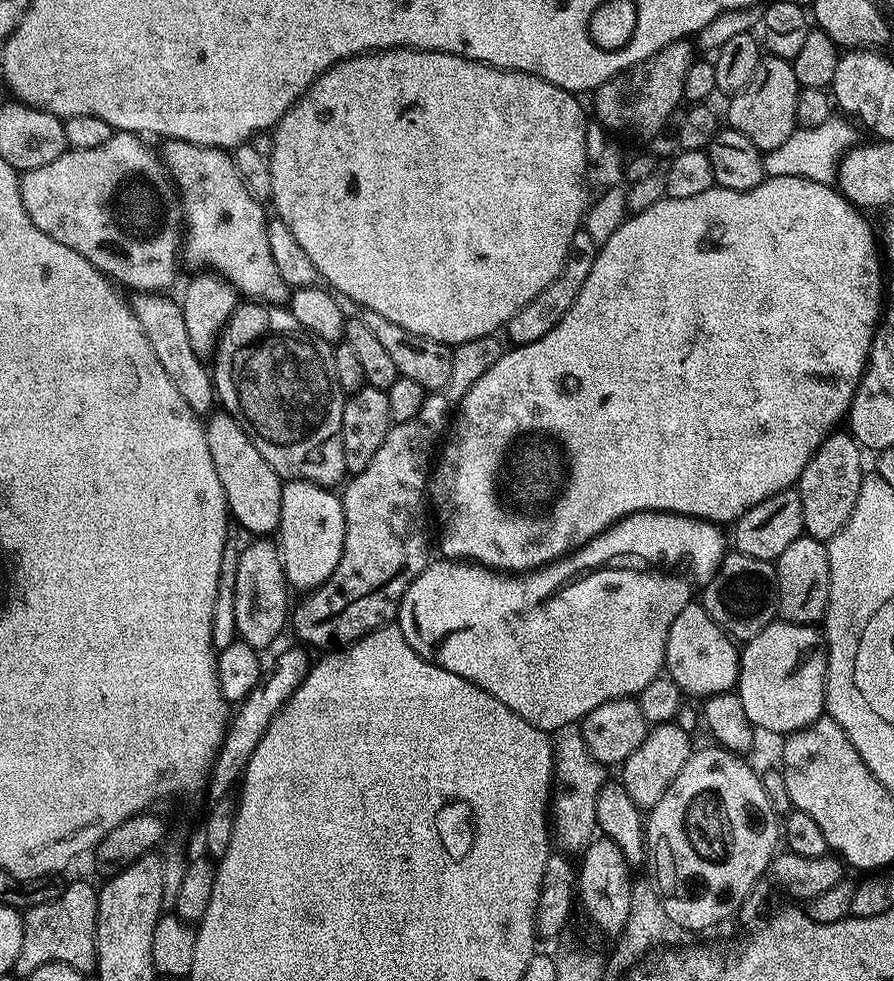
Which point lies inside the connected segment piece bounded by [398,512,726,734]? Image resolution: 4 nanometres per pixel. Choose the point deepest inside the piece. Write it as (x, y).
(554, 643)

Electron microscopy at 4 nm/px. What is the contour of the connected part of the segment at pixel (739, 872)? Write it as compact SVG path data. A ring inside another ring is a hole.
M697 747L693 751L692 757L686 762L686 766L682 766L682 770L678 770L678 778L674 778L674 782L670 782L670 786L662 794L662 798L658 798L658 802L646 816L646 852L650 860L652 856L652 872L656 875L654 888L659 893L661 904L666 910L667 917L693 934L699 934L703 928L712 928L715 924L722 923L727 916L735 917L739 913L744 904L744 899L751 894L757 880L763 877L772 857L777 855L776 840L778 844L782 836L782 828L778 823L777 814L770 808L769 799L763 790L759 775L754 772L747 759L741 758L735 752L727 752L722 747L711 747Z

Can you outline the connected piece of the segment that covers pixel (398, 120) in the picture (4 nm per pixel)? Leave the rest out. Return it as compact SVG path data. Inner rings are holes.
M385 48L385 49L383 49L383 50L381 50L381 51L379 51L379 52L370 52L370 53L367 53L367 54L365 54L365 55L362 55L362 56L351 56L351 58L349 58L349 59L348 59L348 60L343 60L343 61L342 61L342 62L338 62L338 63L337 63L337 64L336 64L336 65L335 65L335 66L334 66L334 67L333 67L333 68L331 68L331 69L330 69L330 70L326 70L326 71L325 71L325 72L324 72L324 73L322 73L322 75L320 75L320 77L318 77L318 79L317 79L317 80L316 80L316 81L315 81L315 82L313 82L313 83L312 83L312 84L311 84L311 86L309 86L309 87L308 87L308 89L307 89L307 90L306 90L306 91L305 91L305 92L304 92L304 93L303 93L303 94L302 94L302 95L300 95L300 98L299 98L299 100L297 100L297 101L296 101L296 104L295 104L295 106L293 106L293 107L292 107L292 108L291 108L291 110L290 110L290 111L289 111L289 112L288 112L288 113L287 113L287 114L286 114L286 115L285 115L285 116L284 116L284 117L283 117L283 119L281 119L281 120L280 120L280 122L279 122L279 124L277 124L277 125L276 125L276 127L275 127L275 129L274 129L274 131L273 131L273 132L272 132L272 133L271 133L271 136L272 136L272 135L273 135L273 136L272 136L272 153L271 153L271 152L270 152L270 151L269 151L269 152L268 152L268 153L267 153L267 156L266 156L266 157L267 157L267 159L268 159L268 164L269 164L269 172L270 172L270 183L271 183L271 187L270 187L270 190L271 190L271 191L272 191L272 195L271 195L271 199L270 199L270 208L271 208L271 206L272 206L272 208L273 208L273 210L274 210L274 211L276 211L276 212L273 212L273 213L274 213L274 216L275 216L275 219L277 219L277 220L281 220L281 221L282 221L282 222L286 222L286 226L287 226L287 227L288 227L288 228L289 228L289 229L290 229L290 231L291 231L291 232L293 232L293 234L294 234L294 238L295 238L295 239L296 239L296 241L297 241L297 242L298 242L298 243L299 243L299 244L301 244L301 245L302 245L302 250L306 250L306 254L307 254L307 256L308 256L308 257L310 257L310 262L314 262L314 270L315 270L315 271L316 271L316 275L317 275L317 277L319 277L319 279L320 279L320 280L321 280L321 281L323 281L323 283L324 283L324 284L325 284L325 285L327 285L327 287L328 287L328 288L329 288L329 289L331 289L331 291L332 291L332 292L341 292L341 293L342 293L342 294L346 294L346 298L354 298L354 302L355 302L355 303L356 303L356 304L357 304L357 306L359 306L359 307L360 307L360 308L361 308L361 309L366 309L366 308L369 308L369 309L370 309L370 310L374 310L374 314L382 314L382 318L387 318L387 320L388 320L388 321L389 321L389 322L394 322L394 326L402 326L402 330L410 330L410 334L418 334L418 335L419 335L419 336L421 336L421 337L422 337L422 338L430 338L430 339L431 339L431 340L433 340L433 341L434 341L434 342L438 342L438 343L439 343L439 344L446 344L446 345L449 345L449 346L455 346L455 345L457 345L457 344L460 344L460 343L464 343L464 342L469 342L469 341L473 341L473 340L475 340L475 339L478 339L478 338L482 338L482 337L483 337L483 336L491 336L491 335L493 335L493 334L496 334L496 333L499 333L499 332L498 332L498 330L499 330L499 328L500 328L500 331L501 331L501 329L503 329L503 328L504 328L504 327L505 327L505 325L507 325L507 323L508 323L508 320L509 320L509 319L510 319L510 318L514 318L514 314L518 314L518 310L522 310L522 306L526 306L526 302L530 302L530 301L531 301L531 300L532 300L532 299L533 299L533 298L534 298L534 297L536 297L536 296L537 296L537 294L539 294L539 292L541 292L541 291L542 291L542 290L546 290L546 286L550 286L550 282L554 282L554 278L558 278L558 274L559 274L559 273L560 273L560 271L561 271L561 270L562 270L562 266L563 266L563 265L564 265L564 260L565 260L565 259L566 259L566 257L568 257L568 251L569 251L569 250L571 250L571 248L572 248L572 239L573 239L573 238L574 238L574 234L575 234L575 233L576 233L576 232L578 232L578 231L581 231L581 228L582 228L582 221L583 221L583 219L584 219L584 217L585 217L585 215L586 215L586 199L585 199L585 200L584 200L584 175L586 175L586 174L587 174L587 172L588 172L588 167L590 167L590 161L589 161L589 159L588 159L588 155L587 155L587 154L586 154L586 126L587 126L587 125L588 125L588 124L589 124L589 123L590 123L590 120L589 120L589 117L584 117L584 108L583 108L583 106L582 106L582 105L580 105L580 104L579 104L579 102L578 102L578 101L576 101L576 100L579 100L579 99L577 99L577 97L576 97L576 96L575 96L575 95L573 95L573 93L570 93L570 92L567 92L567 91L566 91L566 90L562 90L562 89L561 89L561 88L559 88L559 87L558 87L558 86L554 86L554 85L553 85L553 84L551 84L551 83L550 83L550 82L546 82L546 81L545 81L545 80L543 80L543 79L542 79L542 78L538 78L538 77L537 77L537 76L531 76L531 75L530 75L530 74L526 74L526 73L525 73L525 72L508 72L508 71L507 71L507 70L506 70L506 69L504 69L504 68L492 68L492 67L490 67L490 66L489 66L489 64L483 64L483 63L482 63L482 62L478 62L478 61L477 61L477 60L471 60L471 59L470 59L470 58L466 58L466 57L465 57L465 56L455 56L455 55L454 55L454 54L446 54L446 53L445 53L445 52L423 52L423 51L422 51L422 50L418 50L418 49L417 49L417 48Z

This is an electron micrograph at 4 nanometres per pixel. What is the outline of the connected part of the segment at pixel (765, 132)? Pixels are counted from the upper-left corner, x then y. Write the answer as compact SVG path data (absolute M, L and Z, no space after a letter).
M765 55L758 62L758 70L754 70L754 78L750 78L750 82L746 82L746 86L741 92L735 93L729 99L732 101L728 104L729 122L727 120L727 123L732 130L740 131L744 134L763 153L774 150L778 146L782 146L782 142L786 142L786 138L790 138L790 134L795 132L798 127L796 111L798 110L798 94L800 90L800 83L794 78L791 63L777 56Z

